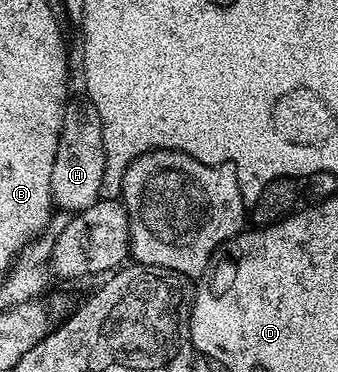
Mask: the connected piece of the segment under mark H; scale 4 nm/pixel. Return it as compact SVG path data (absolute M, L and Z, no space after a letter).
M86 95L68 99L65 118L61 122L61 138L57 158L53 162L51 198L56 209L64 208L67 214L89 210L101 198L101 178L105 178L105 146L101 130L101 114Z

